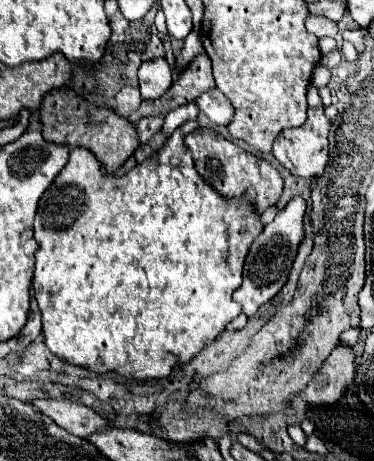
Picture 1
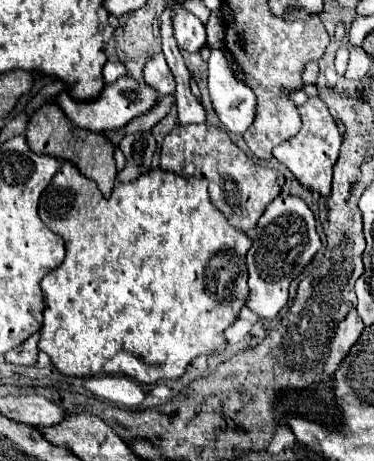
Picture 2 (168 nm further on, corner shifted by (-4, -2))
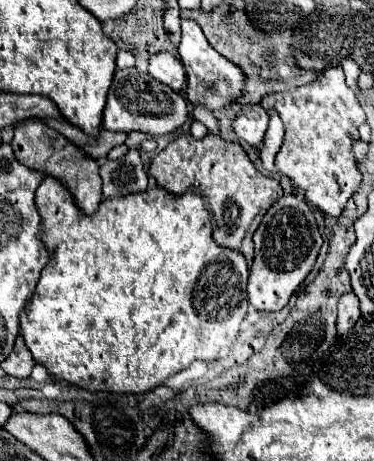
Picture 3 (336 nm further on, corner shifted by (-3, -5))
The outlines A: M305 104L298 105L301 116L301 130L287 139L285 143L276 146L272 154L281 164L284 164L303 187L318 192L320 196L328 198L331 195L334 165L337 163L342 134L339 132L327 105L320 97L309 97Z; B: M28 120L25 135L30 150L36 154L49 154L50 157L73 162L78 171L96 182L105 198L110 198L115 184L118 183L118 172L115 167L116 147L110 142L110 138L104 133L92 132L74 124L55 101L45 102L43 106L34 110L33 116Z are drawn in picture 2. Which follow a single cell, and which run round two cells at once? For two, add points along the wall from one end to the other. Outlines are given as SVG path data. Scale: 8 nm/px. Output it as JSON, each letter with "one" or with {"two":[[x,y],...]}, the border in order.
{"A":"one","B":"one"}

